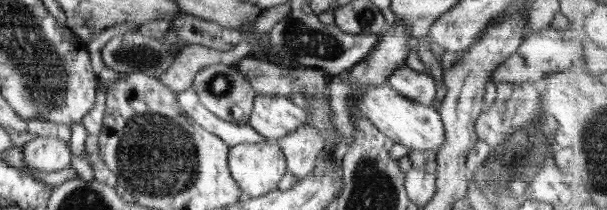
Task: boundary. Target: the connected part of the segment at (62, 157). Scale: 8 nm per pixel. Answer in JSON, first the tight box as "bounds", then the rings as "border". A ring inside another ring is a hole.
{"bounds":[23,137,72,172],"border":[[[38,137],[23,146],[25,162],[31,170],[57,172],[67,168],[71,162],[72,151],[69,143],[61,137]]]}

